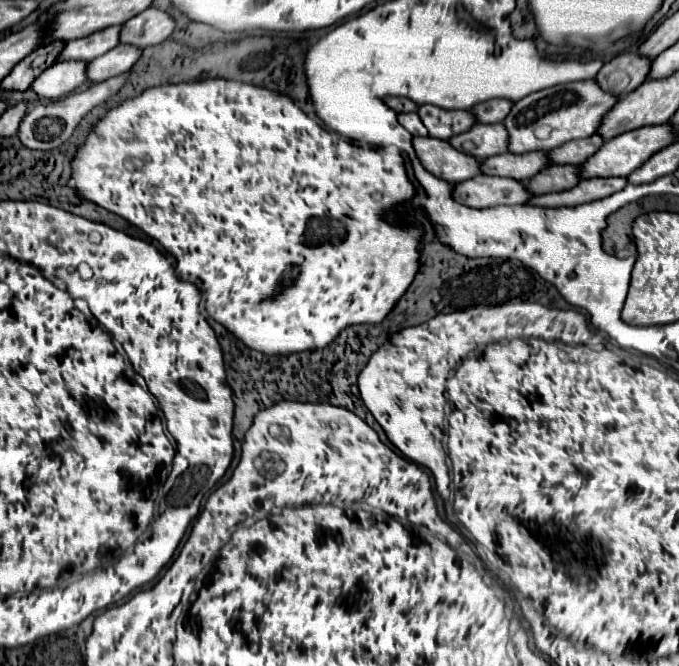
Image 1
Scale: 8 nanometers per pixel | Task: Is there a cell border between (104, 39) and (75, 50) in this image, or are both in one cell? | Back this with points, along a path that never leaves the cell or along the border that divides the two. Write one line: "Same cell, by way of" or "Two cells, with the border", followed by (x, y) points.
Same cell, by way of (92, 48)

